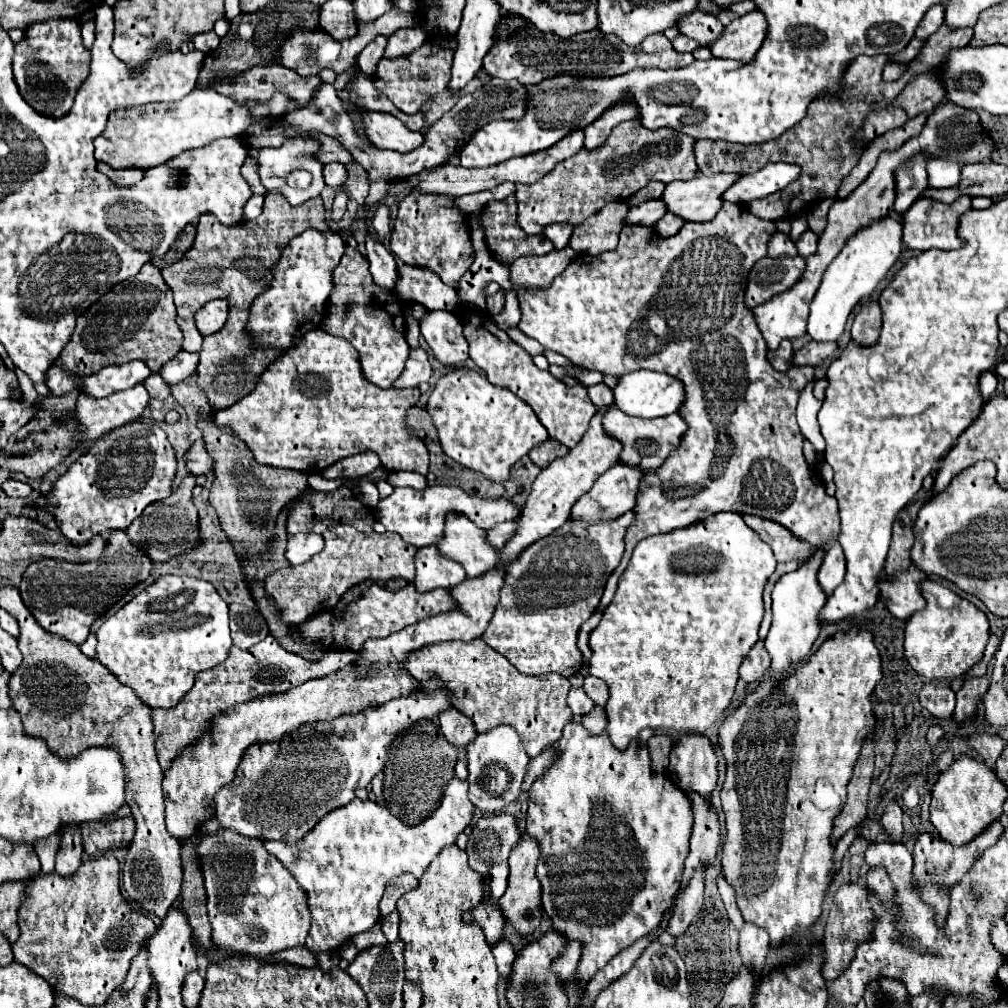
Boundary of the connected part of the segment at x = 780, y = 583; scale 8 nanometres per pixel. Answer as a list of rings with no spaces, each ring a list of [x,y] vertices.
[[[825,550],[815,552],[815,556],[809,558],[803,566],[799,566],[795,572],[785,574],[777,580],[773,588],[773,622],[771,630],[765,638],[765,648],[771,656],[771,670],[773,672],[789,672],[803,662],[811,654],[813,642],[819,636],[819,622],[817,614],[825,606],[827,596],[823,594],[819,582],[817,582],[817,570],[821,566]]]

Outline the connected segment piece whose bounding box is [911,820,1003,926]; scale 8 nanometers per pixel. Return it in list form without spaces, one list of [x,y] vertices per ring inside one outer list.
[[[995,820],[991,826],[987,826],[987,830],[983,830],[983,834],[979,834],[979,838],[967,842],[967,846],[951,846],[951,842],[943,842],[943,838],[929,834],[929,832],[923,832],[917,836],[915,846],[913,846],[913,874],[911,876],[913,876],[915,890],[919,890],[923,902],[927,902],[927,906],[933,908],[937,926],[943,926],[943,922],[947,920],[951,884],[959,882],[967,874],[975,858],[979,858],[985,848],[993,846],[1001,832],[1003,832],[1003,826],[999,820]]]

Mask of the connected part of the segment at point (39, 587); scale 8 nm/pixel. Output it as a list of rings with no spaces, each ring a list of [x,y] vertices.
[[[117,530],[109,536],[107,556],[89,564],[71,564],[65,560],[43,558],[33,562],[21,580],[19,592],[27,610],[31,610],[35,622],[43,626],[49,634],[61,636],[67,642],[83,644],[89,626],[97,616],[101,616],[111,604],[115,604],[127,590],[143,582],[151,572],[151,560],[145,554],[137,554],[137,548],[131,548],[129,538],[123,530]]]

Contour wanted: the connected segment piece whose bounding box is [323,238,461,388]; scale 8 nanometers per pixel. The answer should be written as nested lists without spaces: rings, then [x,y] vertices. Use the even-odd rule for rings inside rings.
[[[349,238],[345,254],[333,272],[335,288],[327,302],[327,314],[323,320],[323,330],[333,336],[347,338],[361,356],[363,378],[379,388],[389,388],[391,382],[403,372],[405,360],[409,358],[409,344],[405,340],[405,302],[419,302],[429,306],[429,310],[457,312],[461,300],[455,288],[443,284],[443,280],[423,266],[399,266],[397,282],[393,288],[381,288],[375,284],[367,258],[359,252],[357,240]]]

